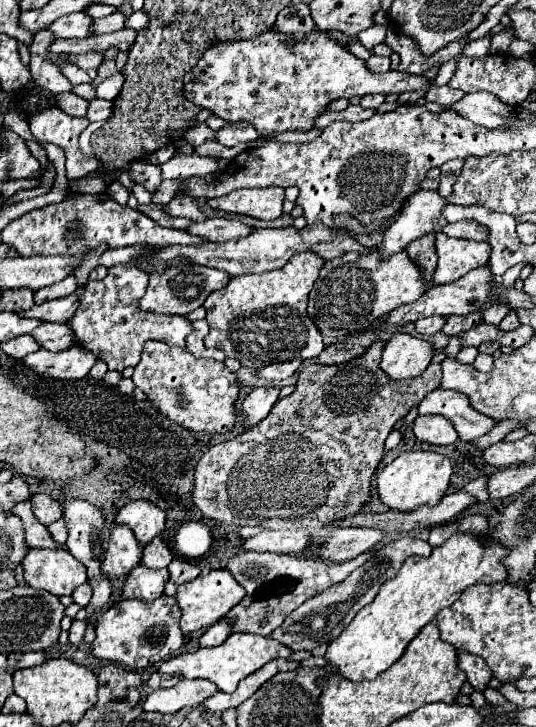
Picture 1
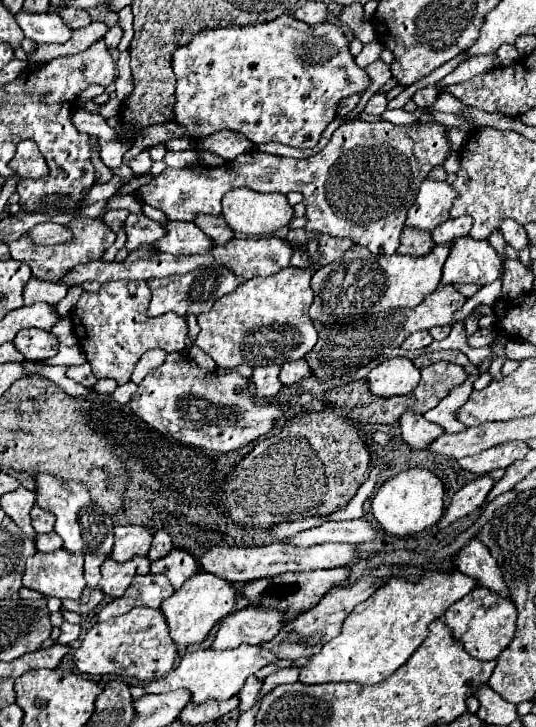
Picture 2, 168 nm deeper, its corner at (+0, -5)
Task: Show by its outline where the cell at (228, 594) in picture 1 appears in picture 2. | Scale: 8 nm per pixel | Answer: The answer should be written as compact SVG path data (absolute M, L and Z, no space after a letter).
M201 572L201 574L191 576L169 600L163 600L159 610L163 612L163 616L165 616L167 624L169 624L169 634L173 638L173 642L181 644L181 646L191 646L191 644L203 642L207 638L207 634L211 632L211 628L221 618L231 614L233 604L235 604L233 584L221 580L221 578L213 576L213 574Z

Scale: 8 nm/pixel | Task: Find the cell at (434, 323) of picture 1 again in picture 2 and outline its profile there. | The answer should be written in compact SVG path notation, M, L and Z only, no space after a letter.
M415 332L409 338L405 338L405 342L401 344L403 350L421 350L425 346L429 346L433 340L429 336L429 332Z

